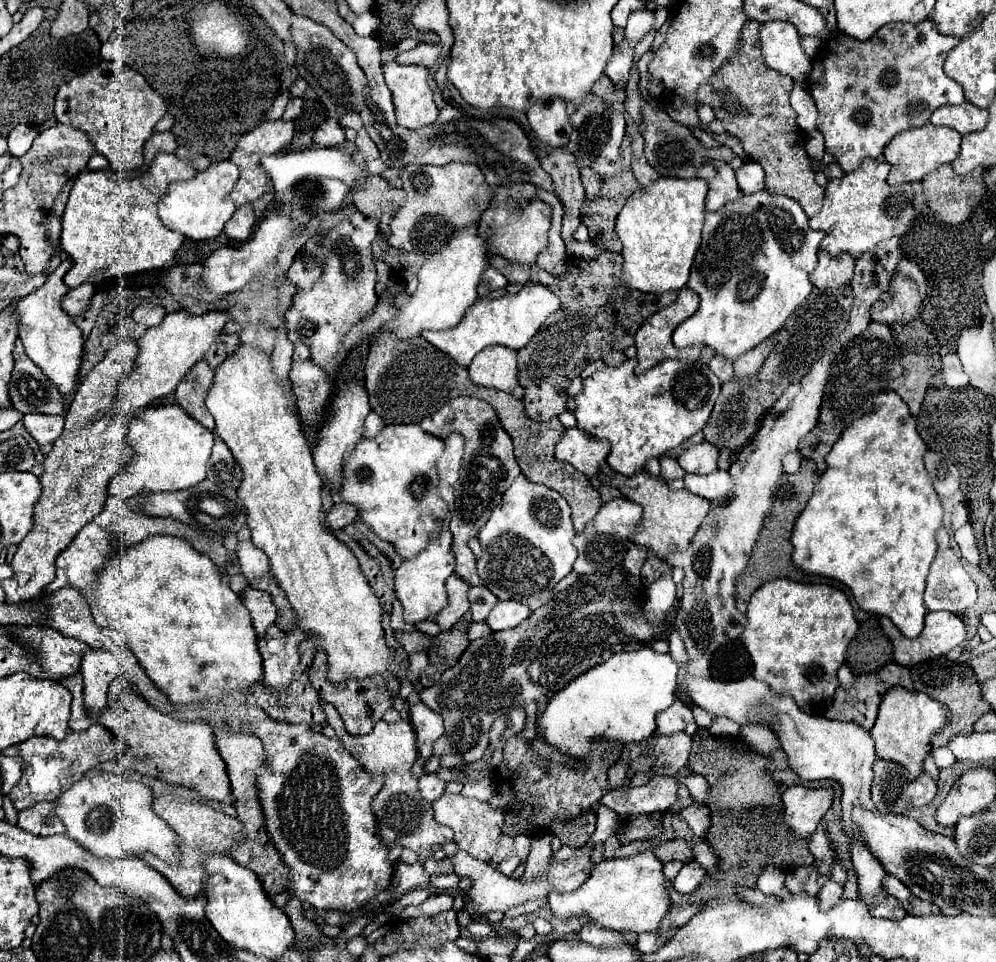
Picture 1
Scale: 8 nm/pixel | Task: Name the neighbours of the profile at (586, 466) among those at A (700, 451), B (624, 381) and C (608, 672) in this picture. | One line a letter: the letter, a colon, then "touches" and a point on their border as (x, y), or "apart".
A: apart
B: touches (596, 439)
C: apart

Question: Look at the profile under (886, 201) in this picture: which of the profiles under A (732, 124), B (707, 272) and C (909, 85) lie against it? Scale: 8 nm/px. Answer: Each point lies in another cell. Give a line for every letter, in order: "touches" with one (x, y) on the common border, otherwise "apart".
A: touches (821, 205)
B: touches (817, 229)
C: touches (862, 162)

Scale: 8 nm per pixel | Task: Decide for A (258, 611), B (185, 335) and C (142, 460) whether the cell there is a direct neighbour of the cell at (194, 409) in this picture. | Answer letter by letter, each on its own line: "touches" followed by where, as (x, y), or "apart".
A: apart
B: touches (186, 376)
C: touches (193, 417)

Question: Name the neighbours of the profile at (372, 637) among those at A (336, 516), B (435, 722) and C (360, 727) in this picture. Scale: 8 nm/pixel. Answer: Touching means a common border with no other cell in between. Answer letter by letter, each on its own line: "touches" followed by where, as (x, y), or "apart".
A: touches (325, 524)
B: apart
C: touches (348, 678)

